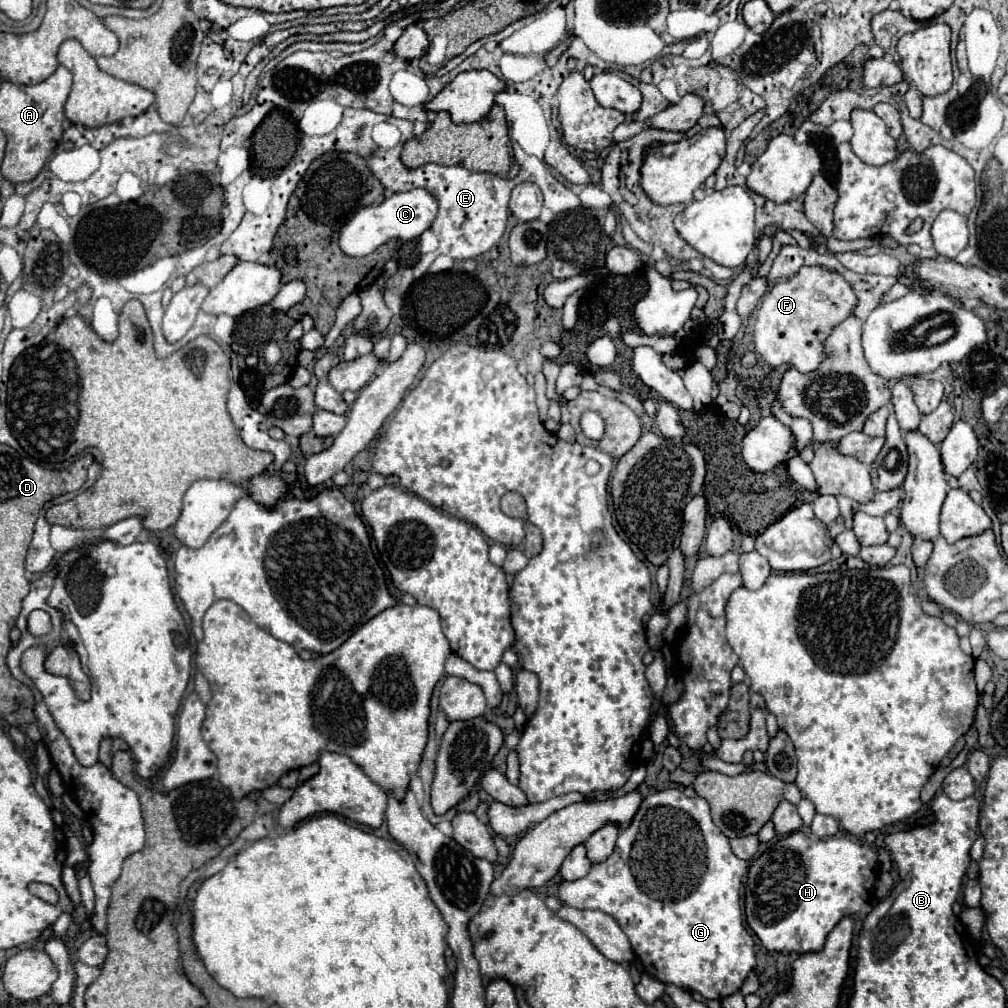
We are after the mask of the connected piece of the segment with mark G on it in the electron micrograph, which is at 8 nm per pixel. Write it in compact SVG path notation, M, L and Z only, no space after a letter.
M667 788L643 798L637 814L619 834L617 846L607 860L593 864L589 874L579 880L561 882L559 900L573 908L597 908L609 912L629 936L635 958L643 964L645 972L663 984L675 984L683 990L695 990L703 998L721 1000L737 992L747 974L755 968L755 942L743 924L739 902L745 872L747 862L731 852L729 838L713 824L709 802L701 796L687 798L681 790Z

